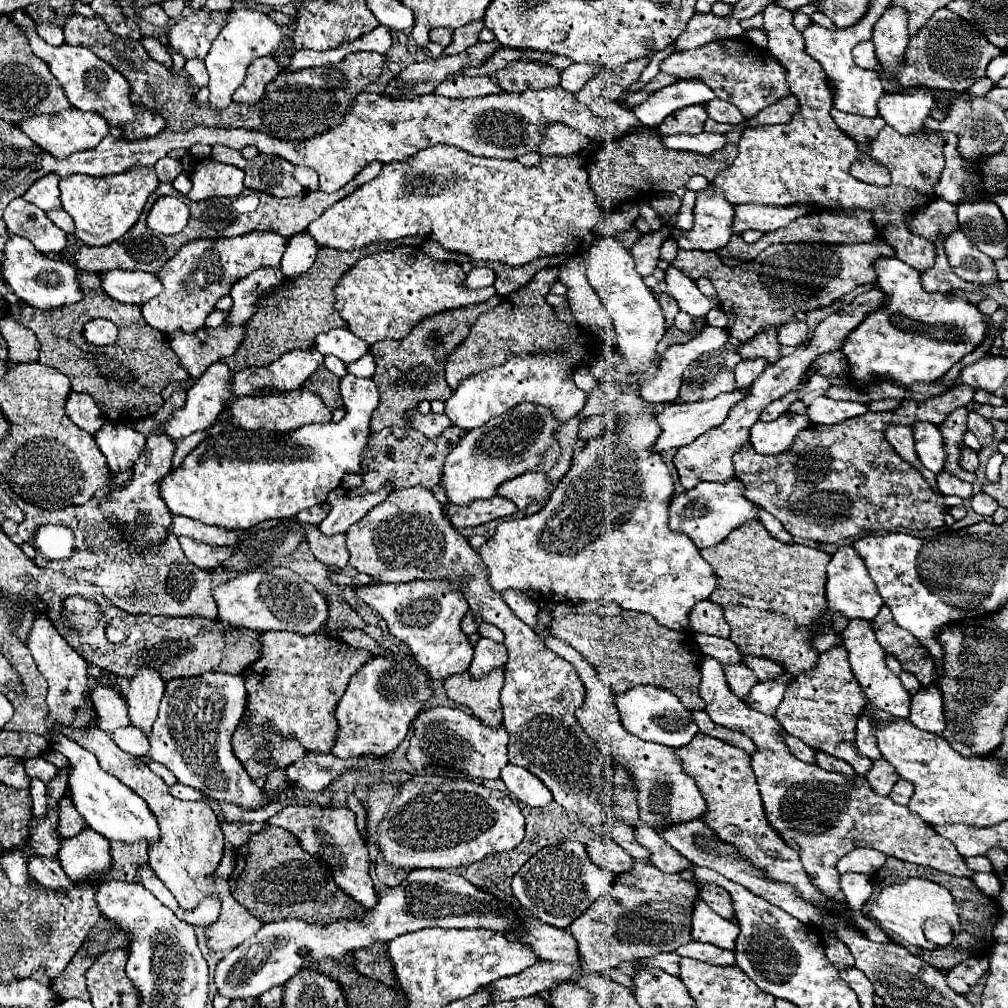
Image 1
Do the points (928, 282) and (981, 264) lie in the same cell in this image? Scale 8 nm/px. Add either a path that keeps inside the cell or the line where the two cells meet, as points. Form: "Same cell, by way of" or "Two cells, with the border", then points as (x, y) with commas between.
Two cells, with the border (944, 238), (944, 252), (947, 254), (951, 269), (963, 281), (973, 285)

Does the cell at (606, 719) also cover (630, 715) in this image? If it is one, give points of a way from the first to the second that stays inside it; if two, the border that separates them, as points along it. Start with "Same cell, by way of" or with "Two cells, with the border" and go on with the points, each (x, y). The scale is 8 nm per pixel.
Two cells, with the border (614, 694), (612, 706), (615, 706), (616, 712), (619, 714), (621, 725), (631, 735), (635, 735), (635, 737), (639, 737), (643, 741), (659, 743)

